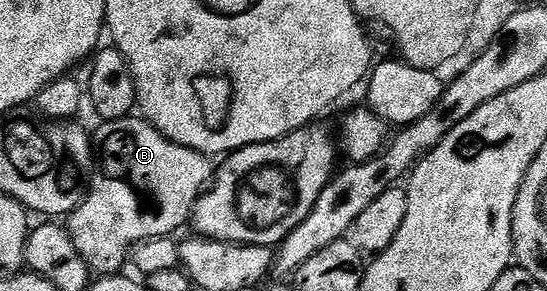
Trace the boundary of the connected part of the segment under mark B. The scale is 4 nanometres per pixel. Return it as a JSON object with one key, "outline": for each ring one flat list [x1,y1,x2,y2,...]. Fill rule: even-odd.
{"outline":[[131,115,128,117,121,117,115,121,107,121,99,124,98,130,93,130,92,140,96,146,96,168,94,176,90,178,90,189,86,193,85,199,80,203,80,207,69,214,68,232,71,239,76,243,76,251,80,251,80,255,90,266,91,270,98,275,114,275,119,272,118,269,122,264,127,264,128,258,131,256,132,250,141,245,144,241,155,241,158,237,170,237,174,232,181,227,182,224,191,220,194,212,194,205,199,197,206,192,212,180,212,165,210,169,211,158,205,153,197,153,188,147,180,147,176,143,169,141,155,125,150,124,149,121,143,119,138,115]]}

